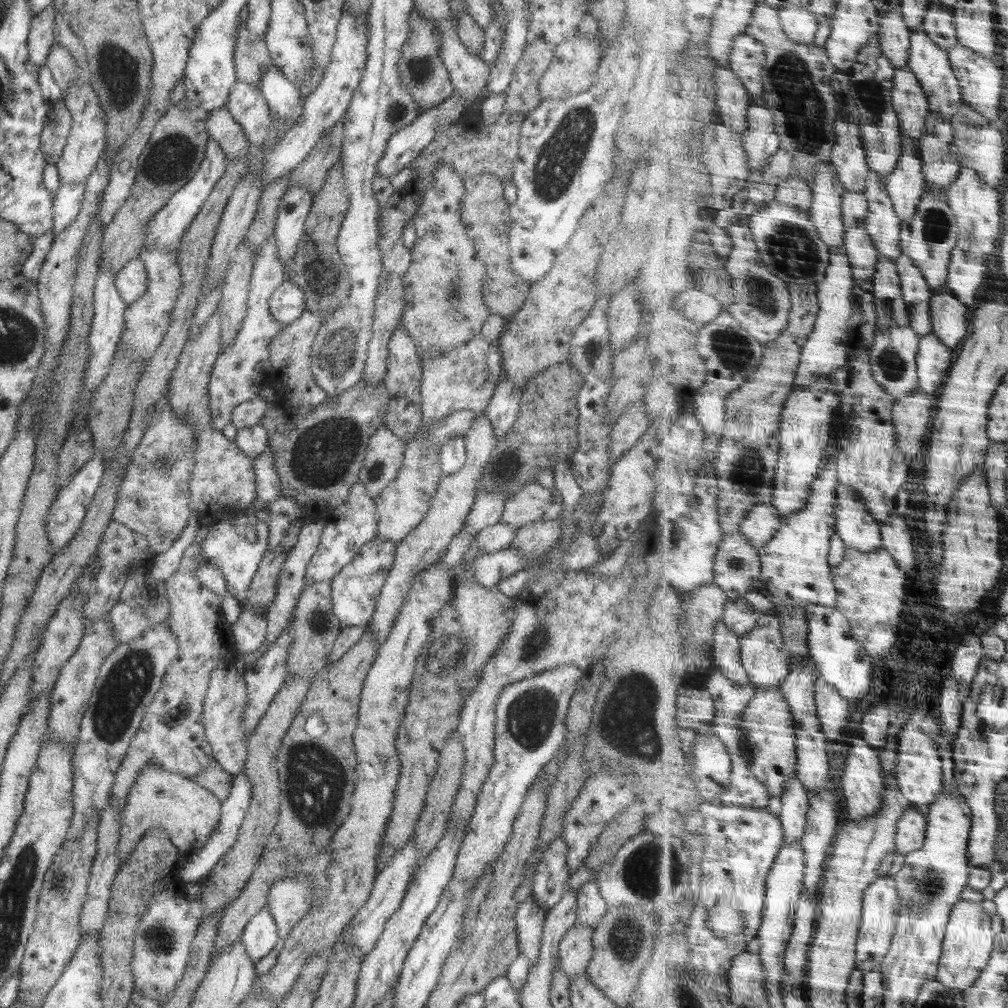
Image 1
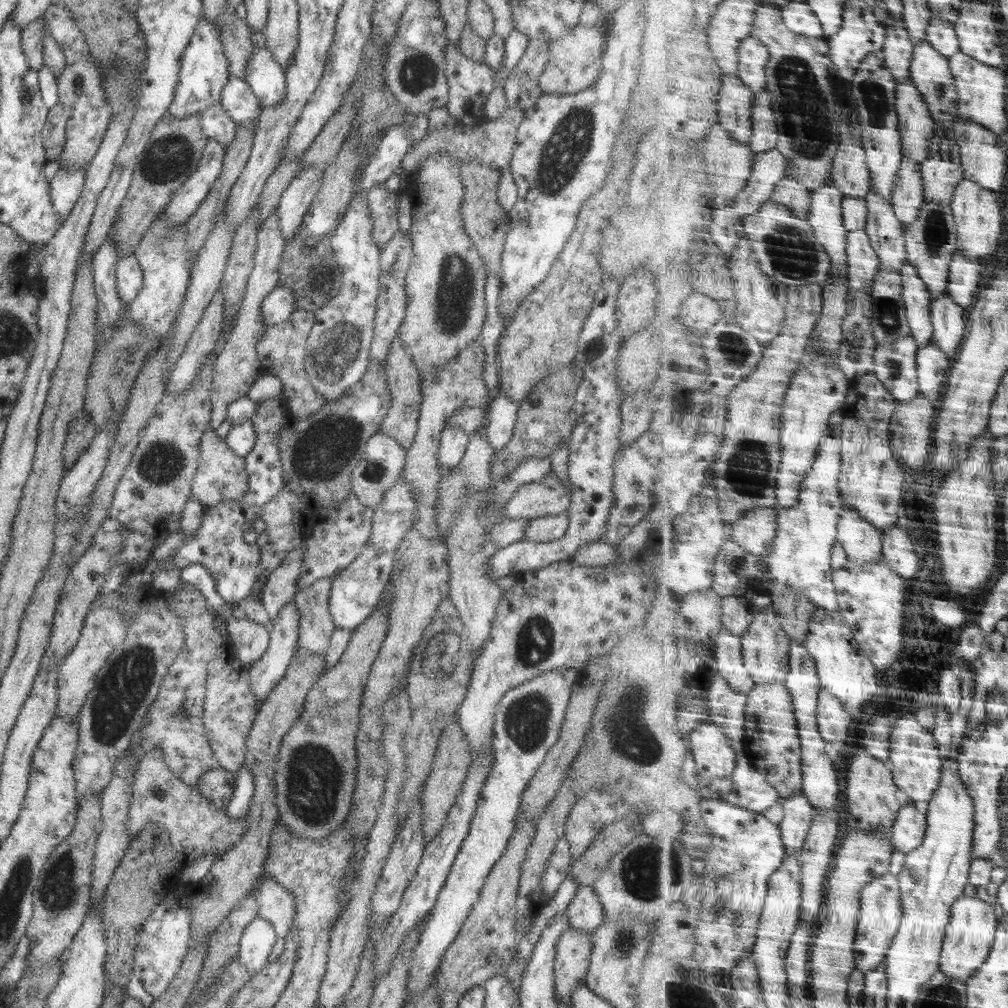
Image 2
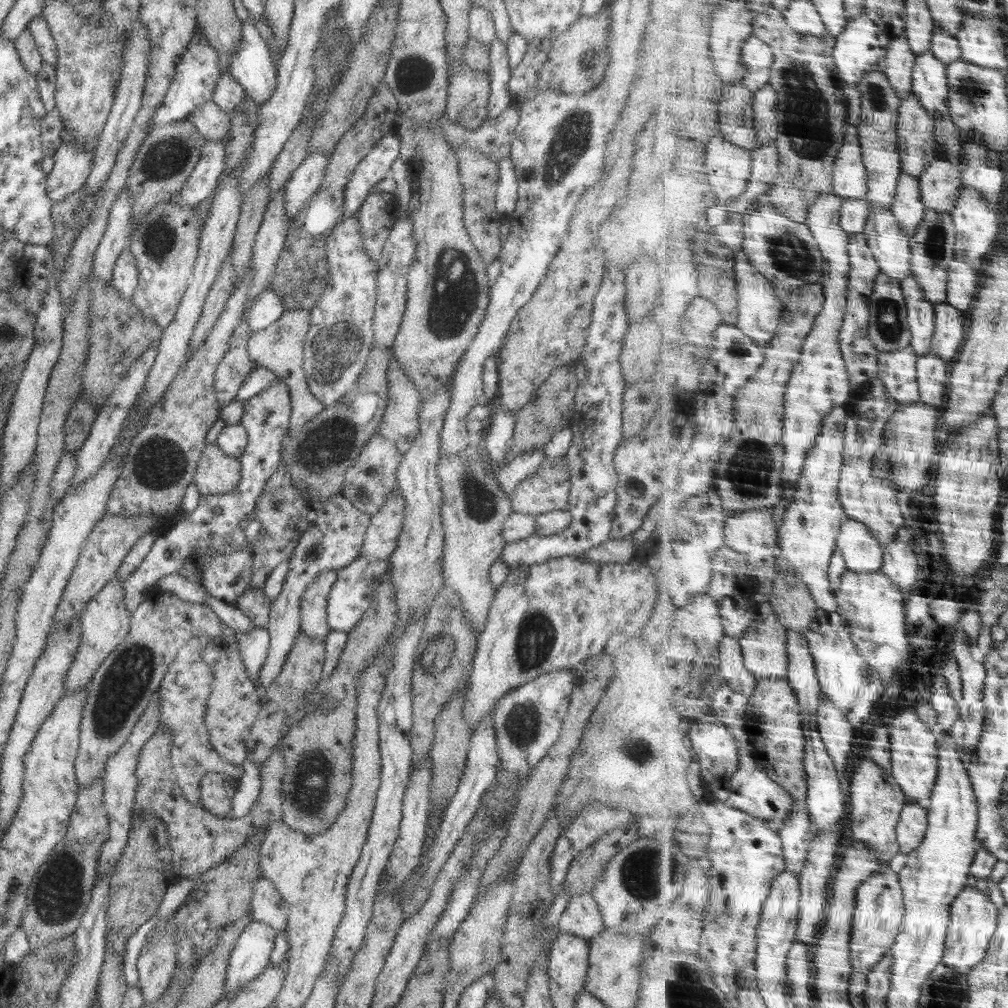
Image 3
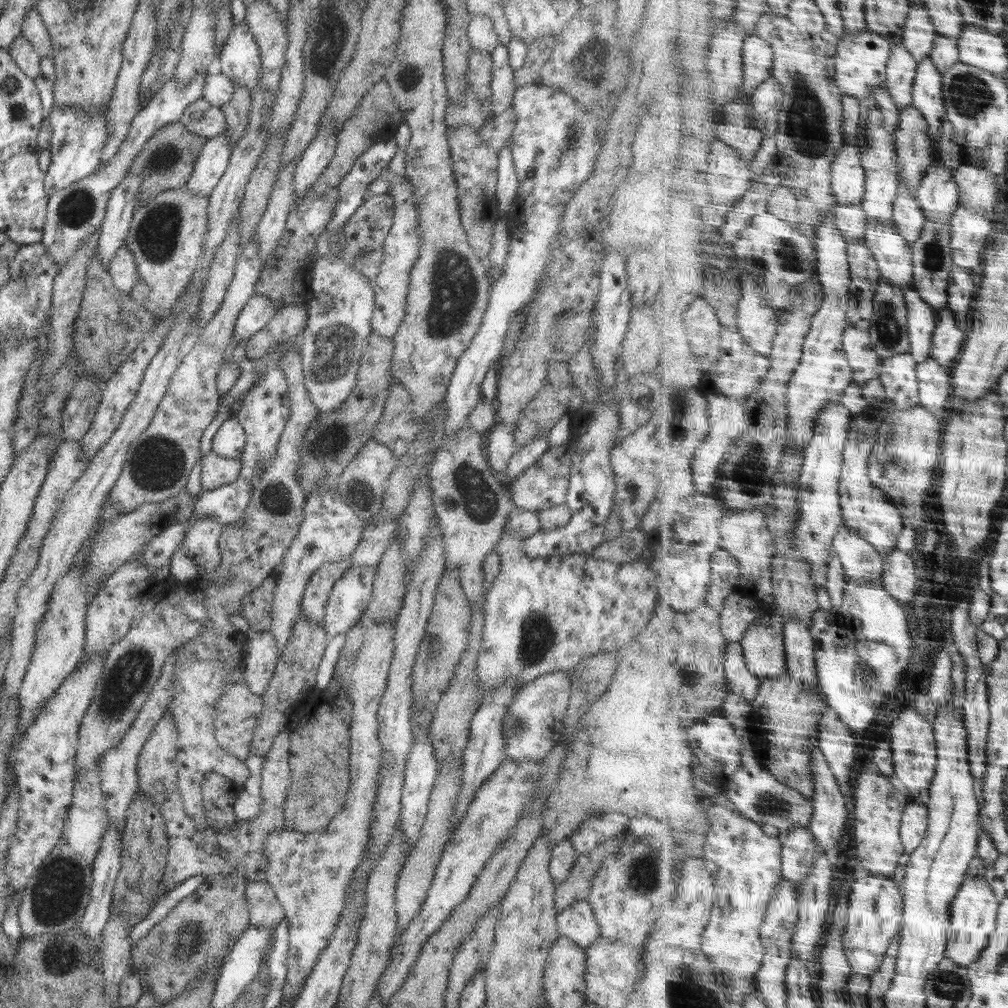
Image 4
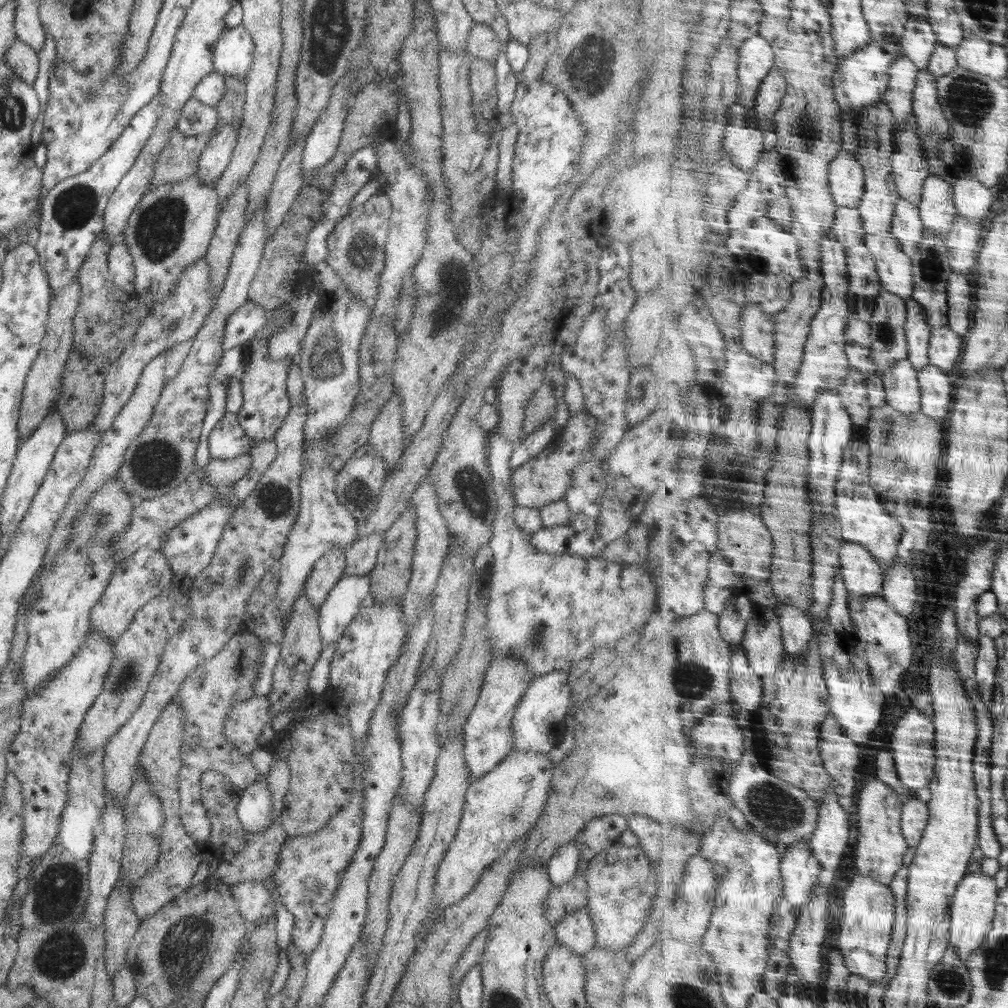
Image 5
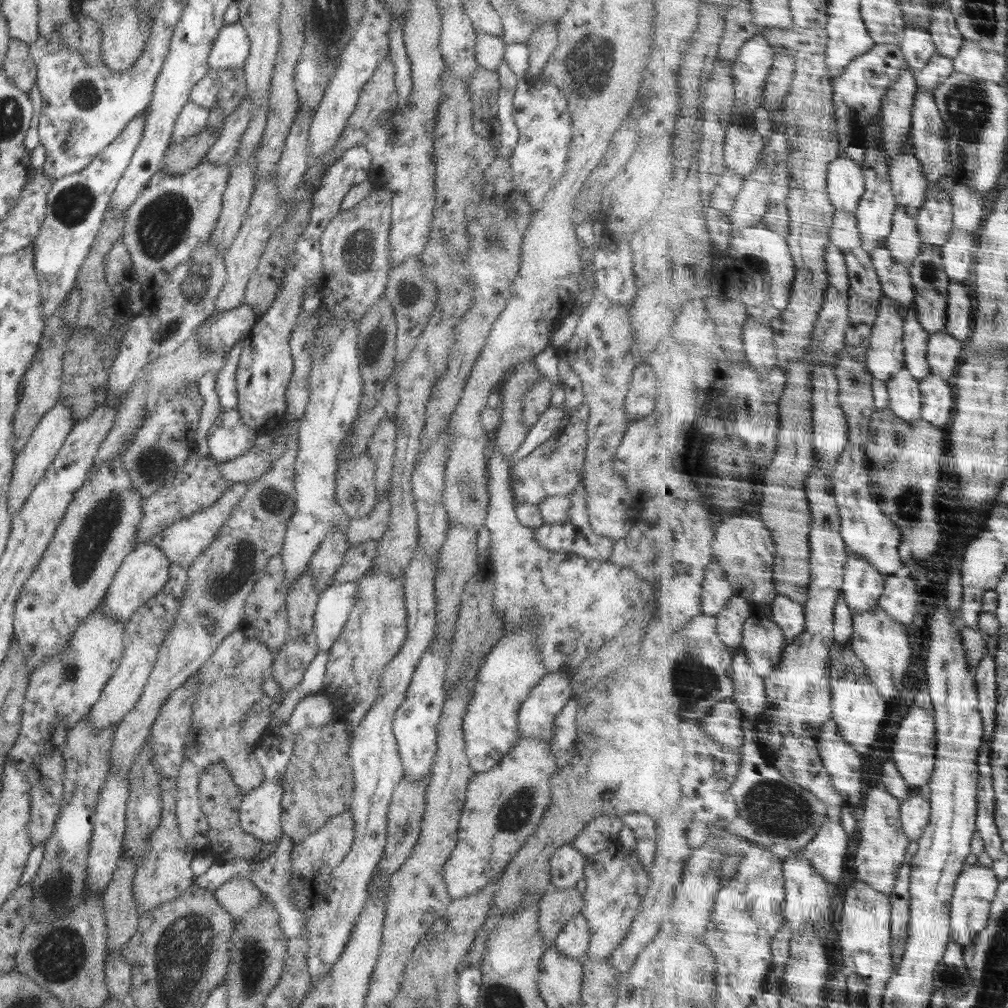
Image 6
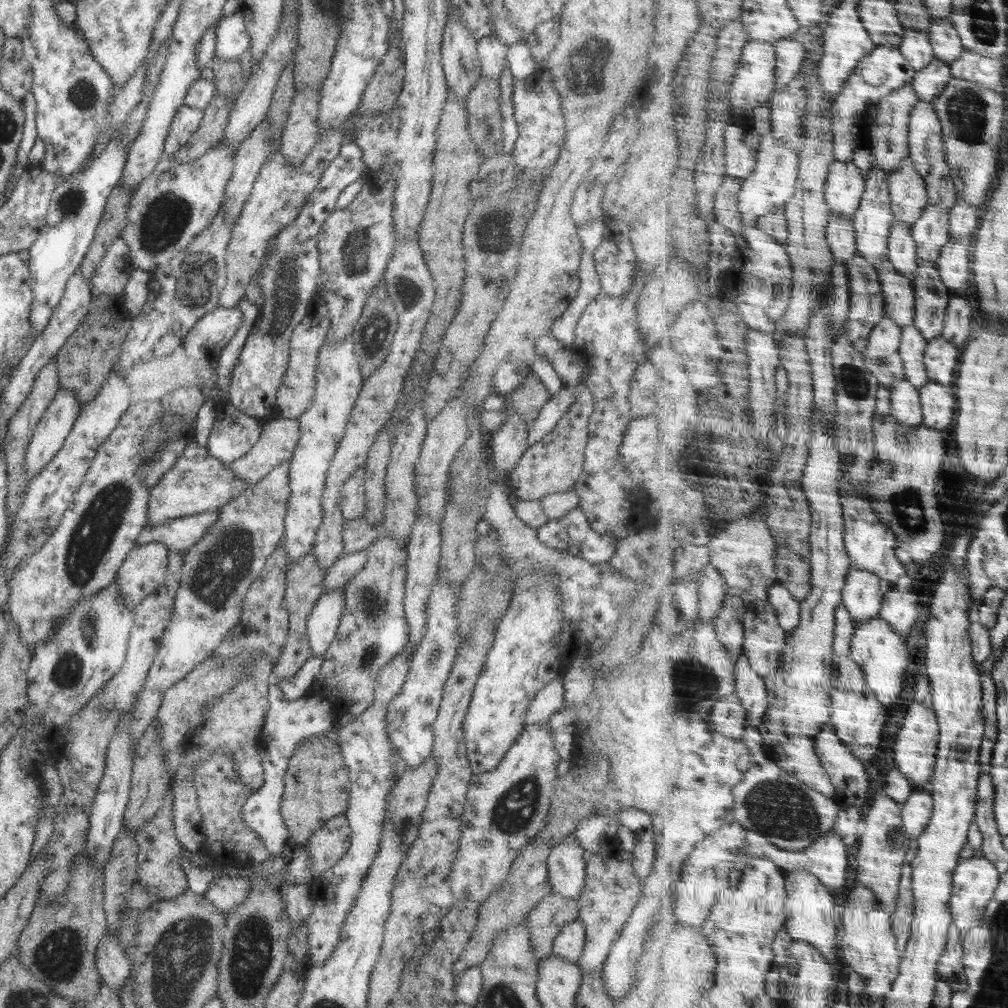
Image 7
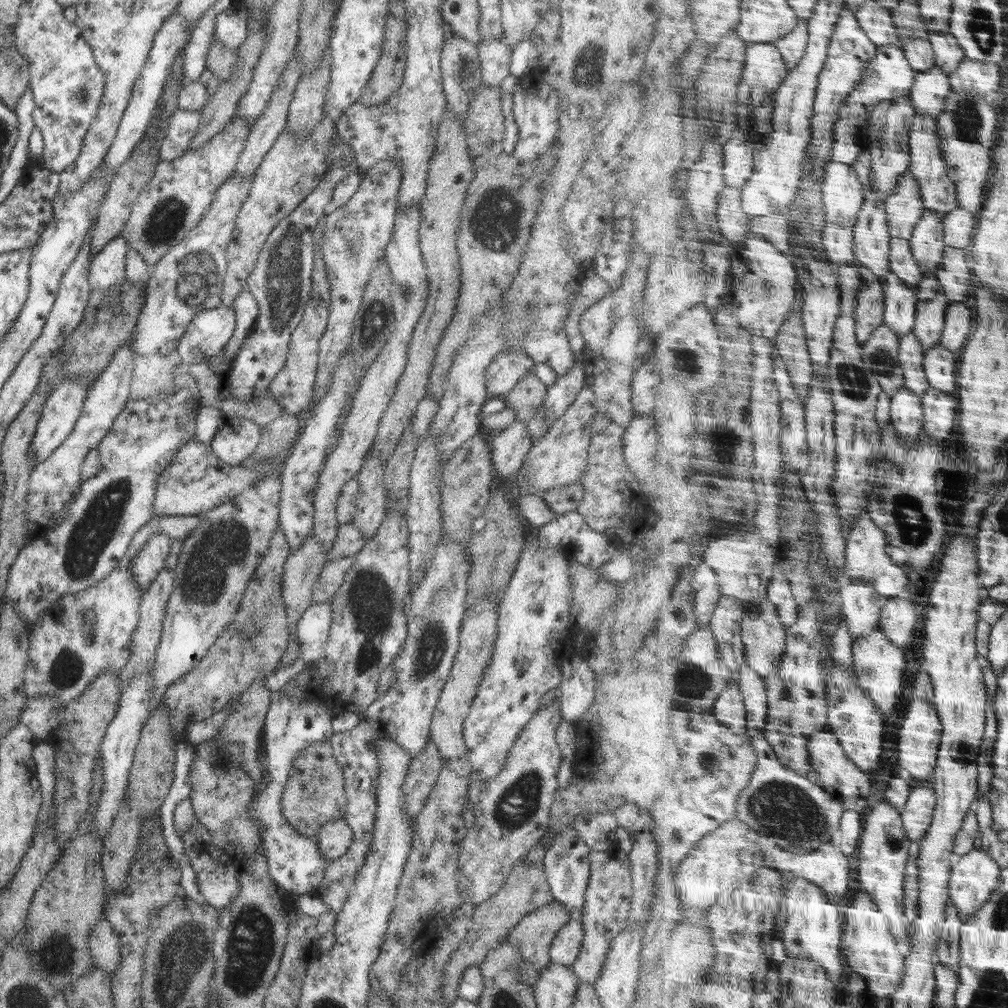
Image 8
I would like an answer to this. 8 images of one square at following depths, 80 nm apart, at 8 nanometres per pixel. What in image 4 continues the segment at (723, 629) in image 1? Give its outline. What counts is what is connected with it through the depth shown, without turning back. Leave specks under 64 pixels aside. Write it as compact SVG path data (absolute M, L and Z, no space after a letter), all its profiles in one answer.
M730 641L727 648L727 677L729 690L751 702L756 700L764 679L750 670L745 657L745 646L741 642Z

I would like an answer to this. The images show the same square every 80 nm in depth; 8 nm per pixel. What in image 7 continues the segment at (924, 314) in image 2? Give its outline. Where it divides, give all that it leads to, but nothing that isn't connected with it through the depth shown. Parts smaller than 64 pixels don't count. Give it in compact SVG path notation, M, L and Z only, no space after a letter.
M916 324L906 326L904 329L901 355L905 359L907 378L922 389L931 381L929 367L925 361L930 342Z

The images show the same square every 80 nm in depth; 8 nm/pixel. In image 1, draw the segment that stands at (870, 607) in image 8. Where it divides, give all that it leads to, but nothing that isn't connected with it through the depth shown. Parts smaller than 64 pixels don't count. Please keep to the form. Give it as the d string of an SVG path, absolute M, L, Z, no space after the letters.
M840 484L838 487L837 503L837 533L844 539L847 548L855 548L862 552L874 552L883 548L883 532L881 522L874 519L874 514L870 511L870 506L865 498L861 496L861 491L854 487Z

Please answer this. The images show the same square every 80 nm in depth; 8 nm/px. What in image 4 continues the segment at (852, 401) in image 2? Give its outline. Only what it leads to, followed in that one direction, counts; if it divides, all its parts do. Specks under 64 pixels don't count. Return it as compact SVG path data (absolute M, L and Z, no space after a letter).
M887 398L881 406L871 407L867 414L856 416L850 429L850 437L845 451L845 466L842 472L841 482L841 506L845 517L845 524L851 530L857 530L862 538L881 551L882 554L892 554L898 546L898 538L904 530L905 523L902 519L902 511L888 500L889 494L885 490L878 489L870 479L870 456L876 446L879 434L880 421L888 411L898 409L893 400Z

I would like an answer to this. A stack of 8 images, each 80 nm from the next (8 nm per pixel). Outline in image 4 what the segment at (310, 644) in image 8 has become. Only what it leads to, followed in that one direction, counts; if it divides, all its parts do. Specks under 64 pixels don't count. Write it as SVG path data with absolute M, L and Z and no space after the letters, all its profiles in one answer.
M377 566L348 568L327 600L323 629L329 638L349 631L360 621L372 598Z

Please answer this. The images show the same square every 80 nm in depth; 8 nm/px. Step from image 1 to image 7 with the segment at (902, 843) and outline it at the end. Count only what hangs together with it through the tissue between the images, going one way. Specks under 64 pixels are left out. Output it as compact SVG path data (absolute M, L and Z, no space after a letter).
M920 787L914 790L903 809L905 827L912 839L919 839L929 828L935 811L933 793L928 794Z

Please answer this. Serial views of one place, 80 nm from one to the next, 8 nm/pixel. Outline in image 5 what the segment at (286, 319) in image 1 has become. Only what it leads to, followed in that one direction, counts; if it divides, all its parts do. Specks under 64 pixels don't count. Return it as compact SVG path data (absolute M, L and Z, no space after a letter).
M248 300L240 308L237 308L224 325L221 338L224 351L238 345L245 345L254 335L262 332L270 312Z

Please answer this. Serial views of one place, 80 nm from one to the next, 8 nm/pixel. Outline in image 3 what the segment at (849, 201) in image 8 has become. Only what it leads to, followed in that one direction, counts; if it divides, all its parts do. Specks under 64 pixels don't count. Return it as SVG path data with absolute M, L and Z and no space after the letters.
M858 126L845 127L846 141L835 164L834 191L845 200L864 199L869 193L869 167L865 163L865 150Z

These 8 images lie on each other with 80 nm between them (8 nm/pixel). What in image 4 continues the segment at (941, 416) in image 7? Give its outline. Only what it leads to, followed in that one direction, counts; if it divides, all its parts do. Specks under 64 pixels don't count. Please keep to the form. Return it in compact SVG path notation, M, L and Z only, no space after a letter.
M935 358L919 363L918 376L921 380L921 405L934 414L948 417L946 408L952 394L952 376Z

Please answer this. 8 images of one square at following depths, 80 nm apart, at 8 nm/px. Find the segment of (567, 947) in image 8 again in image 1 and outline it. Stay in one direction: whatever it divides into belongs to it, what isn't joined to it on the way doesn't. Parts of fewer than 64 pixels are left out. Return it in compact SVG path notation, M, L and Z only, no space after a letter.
M596 878L580 886L577 890L576 923L596 927L610 909L602 898Z

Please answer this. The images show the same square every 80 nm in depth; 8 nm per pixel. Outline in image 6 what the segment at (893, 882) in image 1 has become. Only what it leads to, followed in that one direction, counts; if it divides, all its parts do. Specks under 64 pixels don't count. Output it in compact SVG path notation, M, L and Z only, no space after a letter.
M858 878L846 893L841 916L840 944L846 968L861 974L869 987L878 987L885 992L898 971L893 952L893 899L890 894Z

